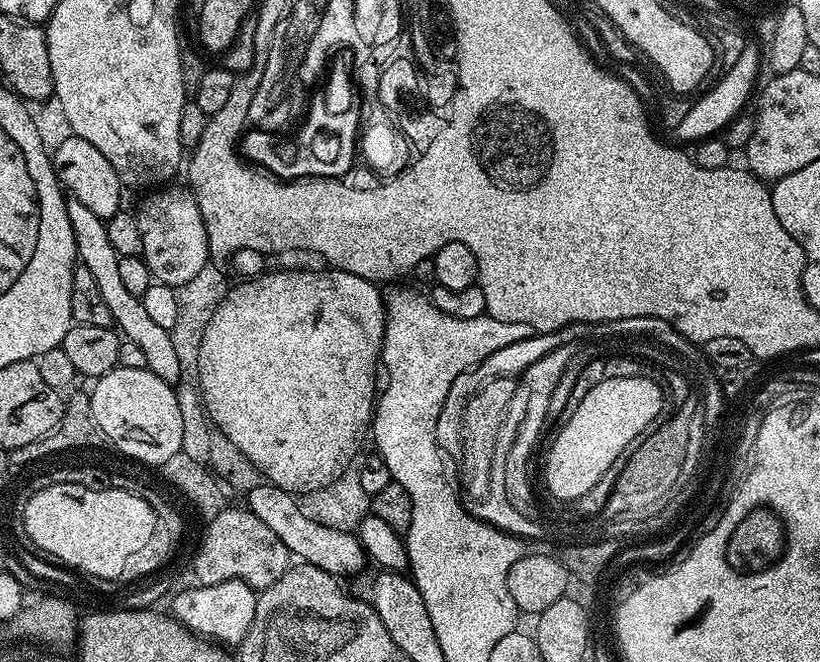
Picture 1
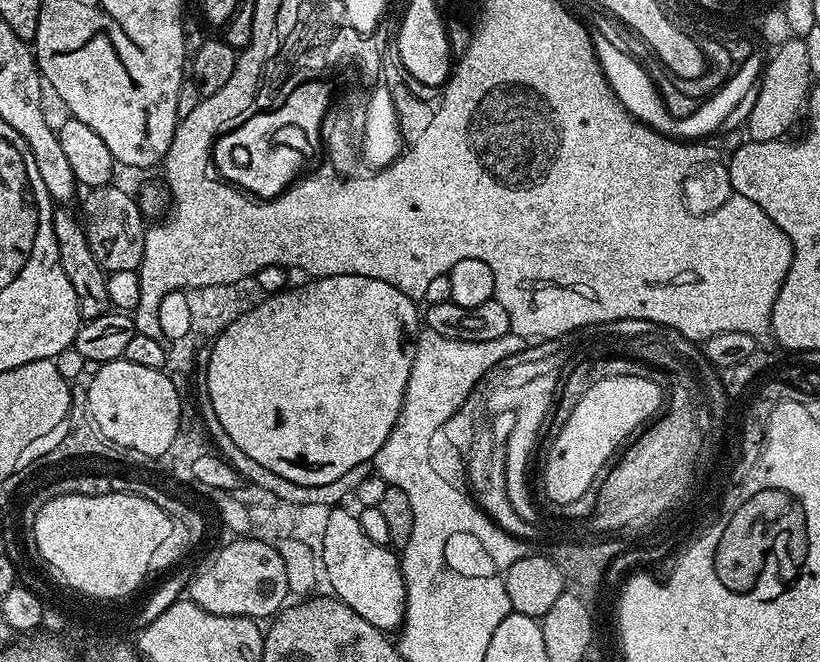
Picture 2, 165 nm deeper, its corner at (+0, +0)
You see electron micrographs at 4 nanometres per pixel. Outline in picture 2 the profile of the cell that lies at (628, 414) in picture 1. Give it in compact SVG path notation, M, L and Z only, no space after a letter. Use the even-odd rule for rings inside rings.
M651 375L646 376L615 376L605 380L593 379L589 383L586 394L582 394L578 406L570 413L570 418L566 418L566 426L562 426L562 434L554 442L550 454L544 463L542 479L544 479L544 492L553 500L556 506L564 503L574 502L581 497L590 487L590 482L597 476L598 470L606 465L607 459L611 455L620 451L622 442L634 430L639 430L642 422L646 422L651 416L657 415L661 411L660 403L666 396L660 393L660 384L652 380Z

